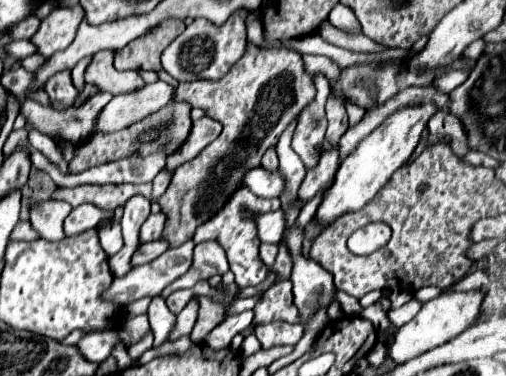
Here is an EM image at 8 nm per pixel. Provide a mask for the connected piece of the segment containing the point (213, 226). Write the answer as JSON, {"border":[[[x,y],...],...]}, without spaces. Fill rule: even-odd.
{"border":[[[240,187],[216,217],[212,217],[210,221],[202,223],[196,229],[194,243],[220,241],[220,245],[224,247],[224,251],[228,255],[230,271],[236,275],[236,283],[240,287],[258,285],[266,279],[268,267],[260,259],[259,247],[261,241],[257,237],[256,223],[252,219],[252,215],[262,215],[262,213],[268,213],[268,211],[276,211],[278,207],[280,207],[280,199],[262,199],[262,197],[256,197],[248,187]],[[246,213],[250,213],[250,215],[246,215]]]}

